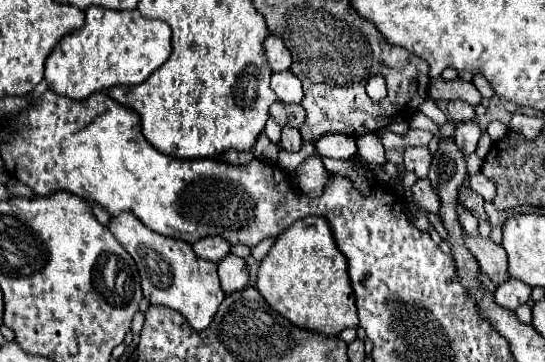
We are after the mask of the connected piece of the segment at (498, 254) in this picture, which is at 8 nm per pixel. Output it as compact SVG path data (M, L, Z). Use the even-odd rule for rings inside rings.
M467 235L467 245L475 253L475 257L479 259L481 271L485 271L485 275L493 281L495 287L499 287L503 281L509 279L507 253L501 245L495 245L493 241L483 239L481 235L479 237Z

